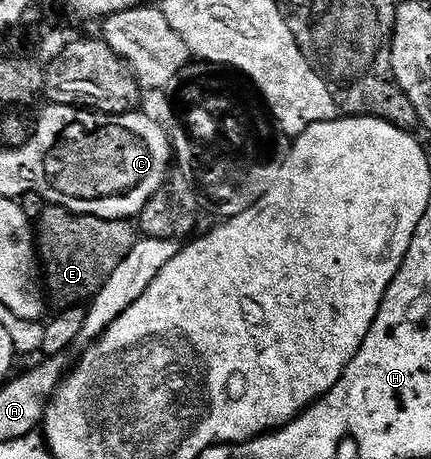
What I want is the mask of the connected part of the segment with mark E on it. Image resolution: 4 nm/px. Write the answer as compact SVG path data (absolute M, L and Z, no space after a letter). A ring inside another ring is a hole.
M47 205L46 211L36 222L36 245L49 305L58 306L54 308L64 311L89 303L98 295L100 288L104 288L112 272L120 268L124 256L132 252L132 248L138 241L140 241L140 231L133 221L125 218L101 218L91 214L77 214L63 206Z

